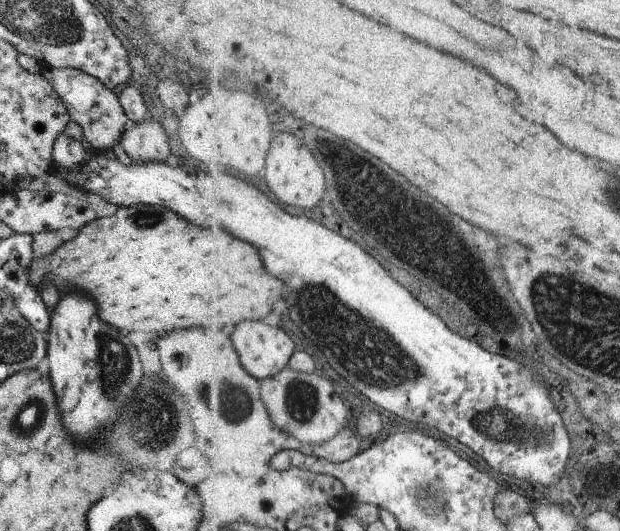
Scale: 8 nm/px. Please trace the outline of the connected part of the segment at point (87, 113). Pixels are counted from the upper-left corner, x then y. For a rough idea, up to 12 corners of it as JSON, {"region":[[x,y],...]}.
{"region":[[76,68],[40,73],[82,128],[111,151],[128,125],[116,91]]}

